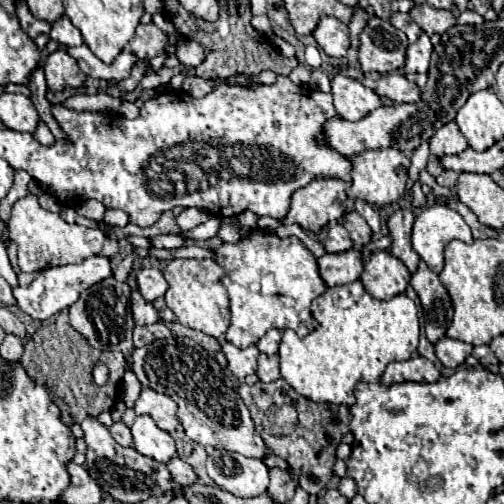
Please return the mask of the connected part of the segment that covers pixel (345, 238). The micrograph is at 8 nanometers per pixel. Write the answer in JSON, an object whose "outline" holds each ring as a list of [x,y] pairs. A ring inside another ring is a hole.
{"outline":[[[332,224],[330,226],[324,248],[326,248],[326,252],[346,252],[346,250],[352,248],[350,234],[346,232],[346,228],[342,224]]]}

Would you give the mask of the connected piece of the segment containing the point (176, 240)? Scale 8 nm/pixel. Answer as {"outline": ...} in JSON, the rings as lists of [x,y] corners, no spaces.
{"outline":[[[152,236],[150,242],[154,248],[166,248],[166,250],[174,250],[184,244],[184,240],[180,236]]]}

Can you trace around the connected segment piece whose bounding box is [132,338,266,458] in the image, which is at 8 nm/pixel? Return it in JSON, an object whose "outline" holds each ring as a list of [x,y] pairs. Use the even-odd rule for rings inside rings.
{"outline":[[[174,338],[156,340],[150,346],[136,348],[134,374],[142,386],[156,392],[168,394],[178,404],[178,420],[182,422],[186,436],[202,446],[214,446],[218,450],[232,450],[250,458],[264,458],[266,448],[260,436],[254,432],[254,424],[248,408],[236,392],[226,370],[194,340],[184,338],[184,360],[178,352],[178,342]]]}

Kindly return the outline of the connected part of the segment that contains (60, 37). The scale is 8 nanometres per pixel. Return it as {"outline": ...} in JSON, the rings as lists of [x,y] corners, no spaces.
{"outline":[[[62,16],[60,20],[56,20],[56,22],[52,24],[50,38],[52,38],[54,42],[62,44],[62,46],[68,46],[68,48],[72,48],[72,46],[80,46],[80,44],[84,42],[80,30],[70,22],[68,16]]]}

